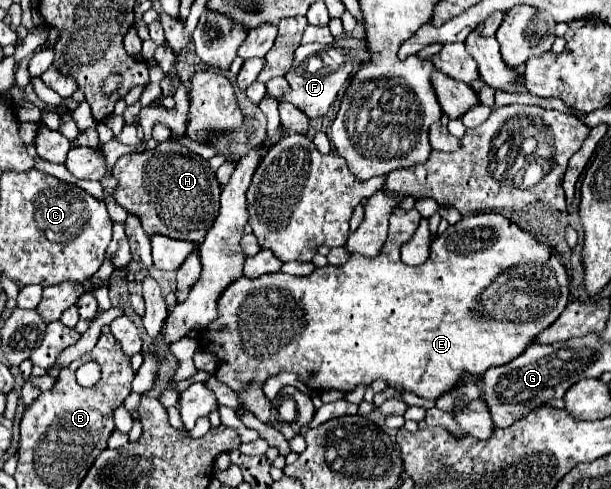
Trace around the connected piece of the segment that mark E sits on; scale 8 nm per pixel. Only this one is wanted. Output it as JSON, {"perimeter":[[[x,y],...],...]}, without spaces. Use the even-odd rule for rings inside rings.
{"perimeter":[[[395,207],[393,213],[391,213],[391,219],[389,219],[387,243],[383,247],[383,253],[375,259],[367,259],[363,255],[353,253],[345,265],[341,265],[341,267],[327,265],[327,267],[315,269],[307,277],[295,277],[295,275],[287,275],[287,273],[277,271],[277,273],[261,275],[259,279],[247,279],[247,277],[235,279],[235,283],[231,283],[231,287],[227,287],[227,291],[223,291],[223,297],[219,297],[219,315],[217,315],[215,323],[211,323],[211,327],[205,327],[199,333],[201,349],[209,351],[213,357],[219,359],[219,365],[215,369],[215,377],[221,383],[225,383],[227,387],[235,389],[239,393],[239,403],[245,405],[247,411],[251,411],[263,423],[271,421],[271,401],[263,393],[263,383],[269,377],[283,373],[283,371],[297,373],[299,379],[305,381],[305,385],[309,385],[315,391],[339,389],[339,391],[347,393],[347,391],[353,391],[353,387],[359,385],[359,383],[369,385],[371,381],[383,379],[399,391],[409,391],[409,393],[415,393],[415,395],[425,397],[425,399],[437,399],[439,395],[443,395],[445,391],[449,391],[457,383],[457,379],[463,371],[469,371],[475,377],[481,377],[489,367],[497,367],[497,365],[505,365],[505,363],[513,361],[519,353],[525,351],[527,345],[531,345],[531,341],[543,329],[547,329],[563,313],[567,299],[569,299],[569,279],[567,279],[565,267],[561,263],[561,257],[555,251],[551,251],[547,245],[537,243],[533,235],[519,229],[515,223],[511,223],[503,215],[479,213],[479,215],[463,217],[459,223],[449,225],[443,235],[435,235],[431,239],[431,253],[429,253],[429,259],[425,263],[407,265],[407,263],[401,261],[399,249],[413,237],[413,233],[417,231],[419,219],[421,219],[421,215],[419,215],[417,209],[403,211],[401,207]]]}

